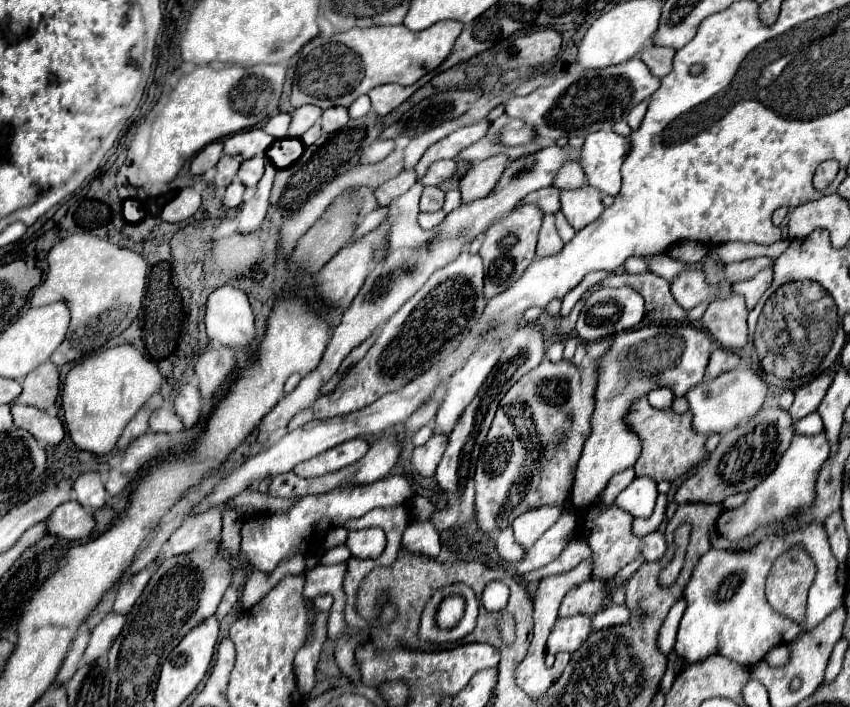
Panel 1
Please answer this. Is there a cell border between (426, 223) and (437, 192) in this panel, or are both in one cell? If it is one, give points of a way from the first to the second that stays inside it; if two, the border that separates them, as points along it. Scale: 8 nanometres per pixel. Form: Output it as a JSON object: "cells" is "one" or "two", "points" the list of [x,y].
{"cells":"two","points":[[420,212],[430,213],[442,210]]}

